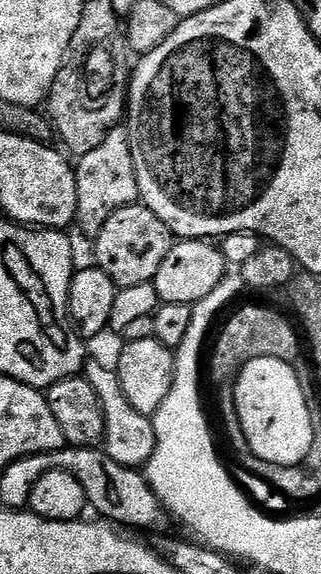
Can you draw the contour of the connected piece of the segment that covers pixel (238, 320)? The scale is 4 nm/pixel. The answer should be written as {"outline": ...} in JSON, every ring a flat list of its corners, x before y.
{"outline":[[247,306,239,311,237,311,227,322,227,324,224,326,216,344,215,348,213,350,213,354,211,356,211,372,212,374,219,380,227,380,230,381,231,379,234,379,235,376,238,375,240,369,244,367,249,361,252,361,254,358,265,358,265,357,275,357,280,359,281,361,285,361,287,363,294,363,296,360,300,359,301,352,299,352,299,340,301,344,301,338,299,335,299,338,292,326,292,324,281,314,279,314,275,310,271,310,269,308,265,308,263,306]]}

